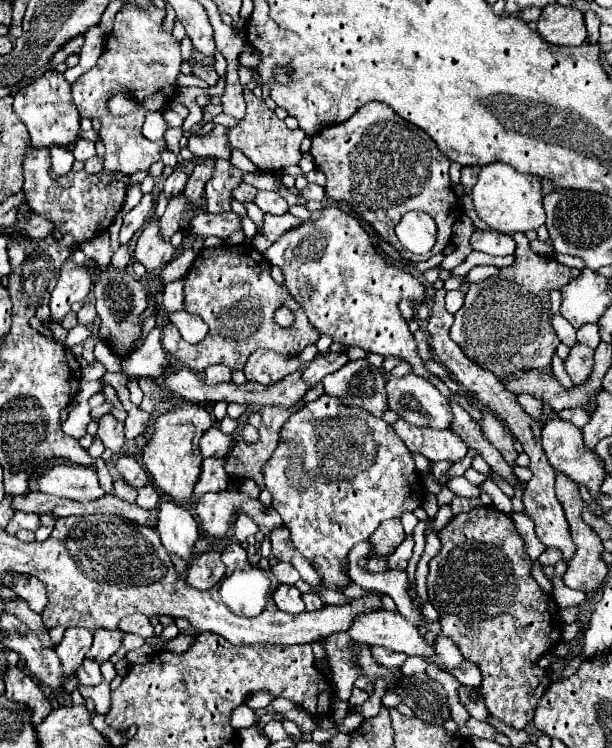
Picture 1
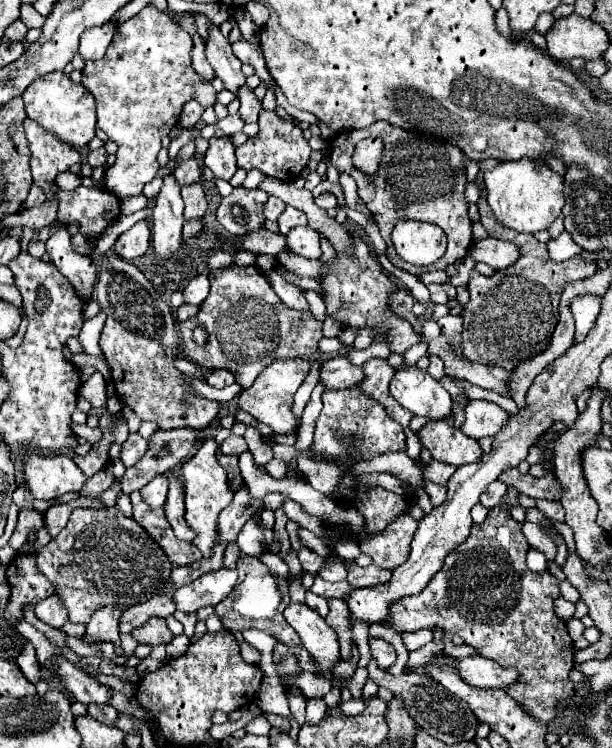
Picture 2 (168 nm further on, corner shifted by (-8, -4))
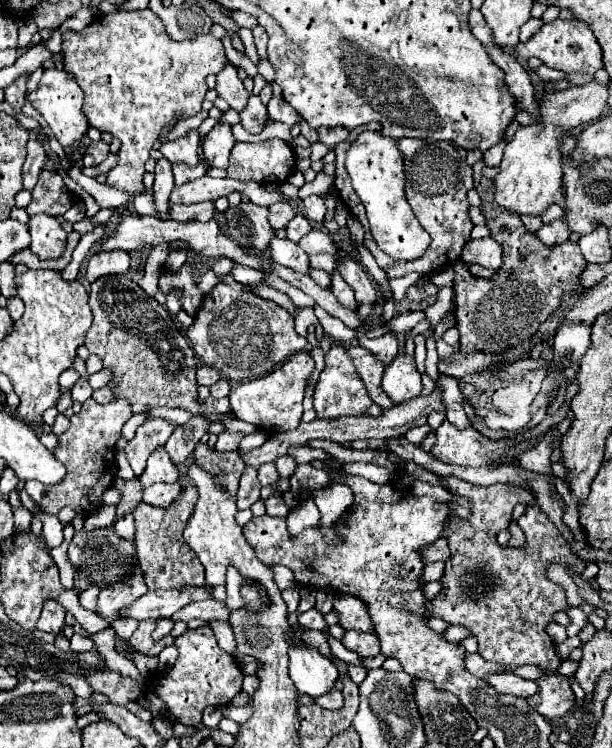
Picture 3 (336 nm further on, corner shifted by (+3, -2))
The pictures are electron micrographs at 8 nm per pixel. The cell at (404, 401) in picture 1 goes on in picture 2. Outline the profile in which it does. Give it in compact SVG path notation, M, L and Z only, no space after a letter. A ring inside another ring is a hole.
M406 367L406 369L398 369L396 375L390 381L390 395L410 413L420 415L420 417L428 417L430 421L442 421L448 419L452 413L452 397L450 393L440 385L440 381L432 379L426 371L418 369L418 367Z

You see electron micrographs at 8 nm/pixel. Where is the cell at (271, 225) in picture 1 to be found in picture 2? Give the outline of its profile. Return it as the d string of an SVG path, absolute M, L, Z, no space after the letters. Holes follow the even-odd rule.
M296 227L286 235L288 247L292 249L292 253L302 255L302 257L310 257L310 259L318 259L320 253L320 237L314 229L310 227Z

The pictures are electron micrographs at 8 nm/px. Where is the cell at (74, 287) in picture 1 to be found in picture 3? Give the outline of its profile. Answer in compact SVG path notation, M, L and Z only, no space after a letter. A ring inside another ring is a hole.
M33 215L27 223L29 231L31 231L31 251L39 257L39 259L59 259L65 251L65 241L67 241L67 233L63 231L61 223L57 217L53 215Z

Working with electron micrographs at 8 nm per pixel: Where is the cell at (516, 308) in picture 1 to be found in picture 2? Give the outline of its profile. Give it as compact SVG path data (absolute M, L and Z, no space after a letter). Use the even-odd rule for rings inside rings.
M484 197L478 201L478 209L480 223L484 225L488 235L516 243L522 249L522 257L514 265L496 271L492 277L484 277L478 271L472 271L468 281L470 301L462 311L462 353L468 361L492 367L498 365L514 371L522 361L542 353L550 345L550 337L556 329L558 301L564 285L570 281L592 277L596 273L596 263L586 263L580 255L556 263L548 257L546 245L534 239L534 235L516 233L494 221L494 215Z

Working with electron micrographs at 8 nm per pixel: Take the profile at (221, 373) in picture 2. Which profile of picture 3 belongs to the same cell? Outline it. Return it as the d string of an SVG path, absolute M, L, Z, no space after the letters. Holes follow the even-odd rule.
M201 365L201 367L197 369L197 383L199 383L199 385L209 387L209 385L213 385L213 383L217 383L217 381L219 381L219 373L217 373L213 367Z

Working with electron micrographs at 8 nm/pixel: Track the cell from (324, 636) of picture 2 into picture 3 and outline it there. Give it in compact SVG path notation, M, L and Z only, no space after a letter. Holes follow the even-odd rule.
M309 645L303 649L289 649L289 661L289 675L299 693L317 699L335 687L339 671L317 649Z

